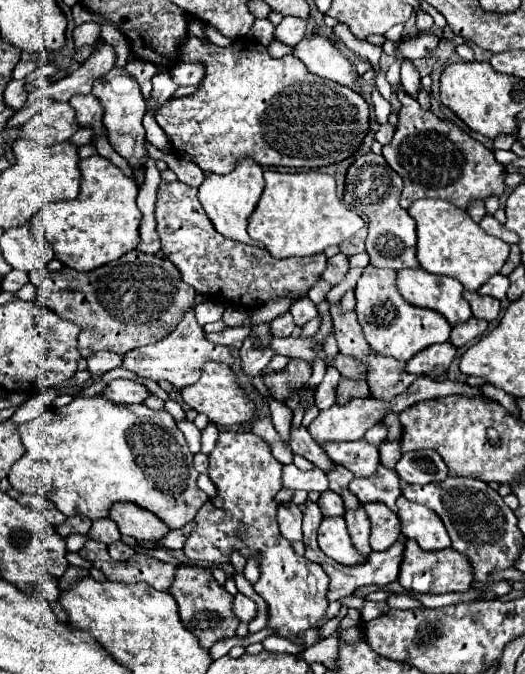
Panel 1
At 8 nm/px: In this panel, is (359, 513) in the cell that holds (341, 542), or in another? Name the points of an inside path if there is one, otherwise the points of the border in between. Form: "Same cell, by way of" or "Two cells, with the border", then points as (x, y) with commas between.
Two cells, with the border (344, 517), (353, 545), (355, 545), (355, 547), (359, 550), (359, 553), (362, 553), (366, 558)

